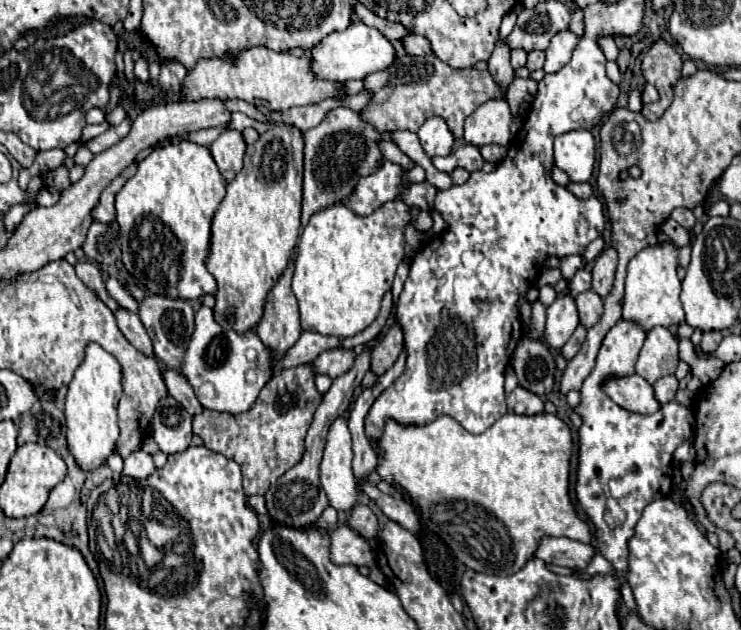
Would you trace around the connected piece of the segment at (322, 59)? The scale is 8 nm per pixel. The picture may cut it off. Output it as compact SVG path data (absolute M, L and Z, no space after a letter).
M362 21L352 23L346 31L330 33L316 49L310 51L312 55L312 69L318 77L330 81L350 81L350 79L364 79L376 71L384 71L396 59L394 45L374 27L364 25Z

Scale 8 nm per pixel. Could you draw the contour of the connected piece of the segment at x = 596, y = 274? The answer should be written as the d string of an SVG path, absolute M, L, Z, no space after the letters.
M608 247L606 251L602 251L592 265L592 289L600 295L606 297L612 289L614 283L614 271L618 265L618 253L616 249Z

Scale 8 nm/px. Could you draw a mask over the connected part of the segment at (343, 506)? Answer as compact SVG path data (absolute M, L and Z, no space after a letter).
M336 419L328 433L320 465L320 481L336 511L348 513L358 501L356 477L352 471L352 439L346 419Z

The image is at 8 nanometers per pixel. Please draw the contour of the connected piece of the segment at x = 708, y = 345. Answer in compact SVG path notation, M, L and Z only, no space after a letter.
M706 331L706 333L702 335L700 347L702 347L704 353L712 353L712 351L716 351L716 347L720 345L720 341L722 341L722 333L720 333L720 331Z

